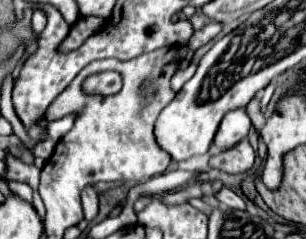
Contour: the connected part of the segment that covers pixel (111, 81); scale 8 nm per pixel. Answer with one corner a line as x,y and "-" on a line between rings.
112,70
92,74
82,84
82,90
90,96
112,96
118,94
121,88
122,81
119,81
118,72

